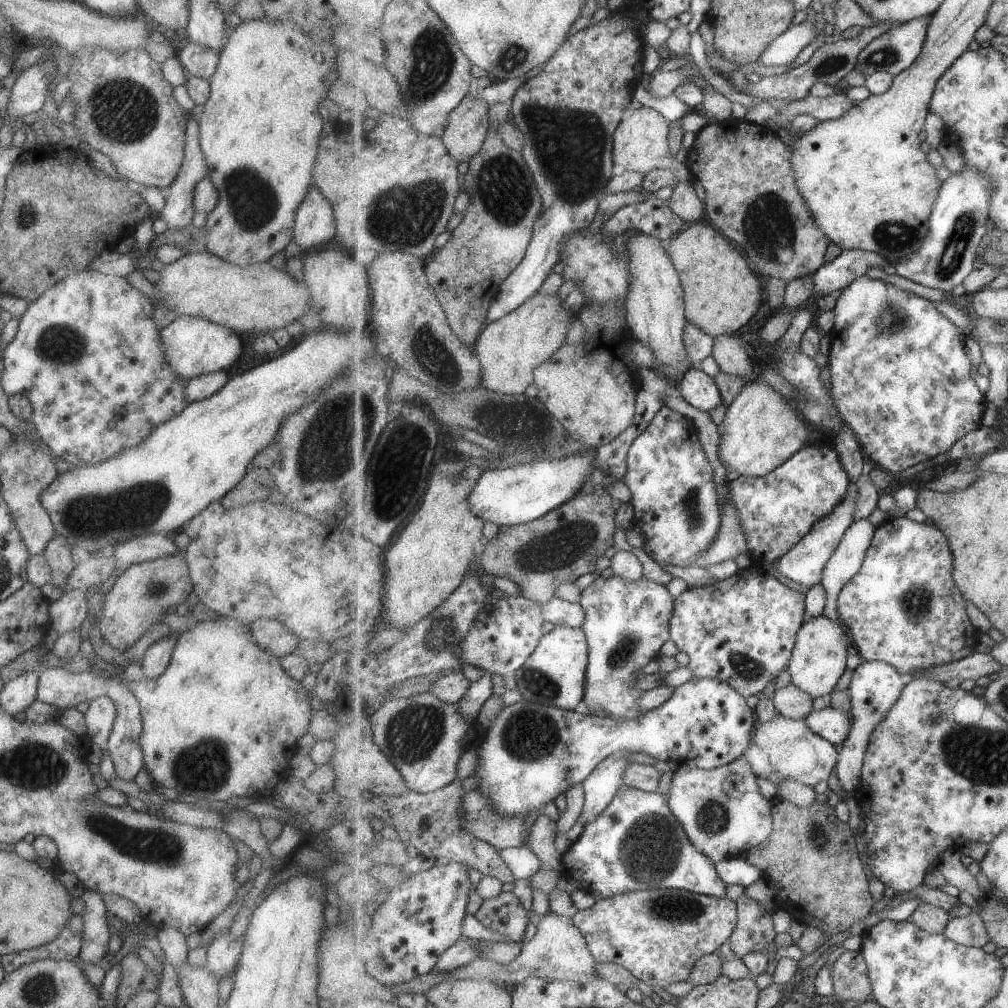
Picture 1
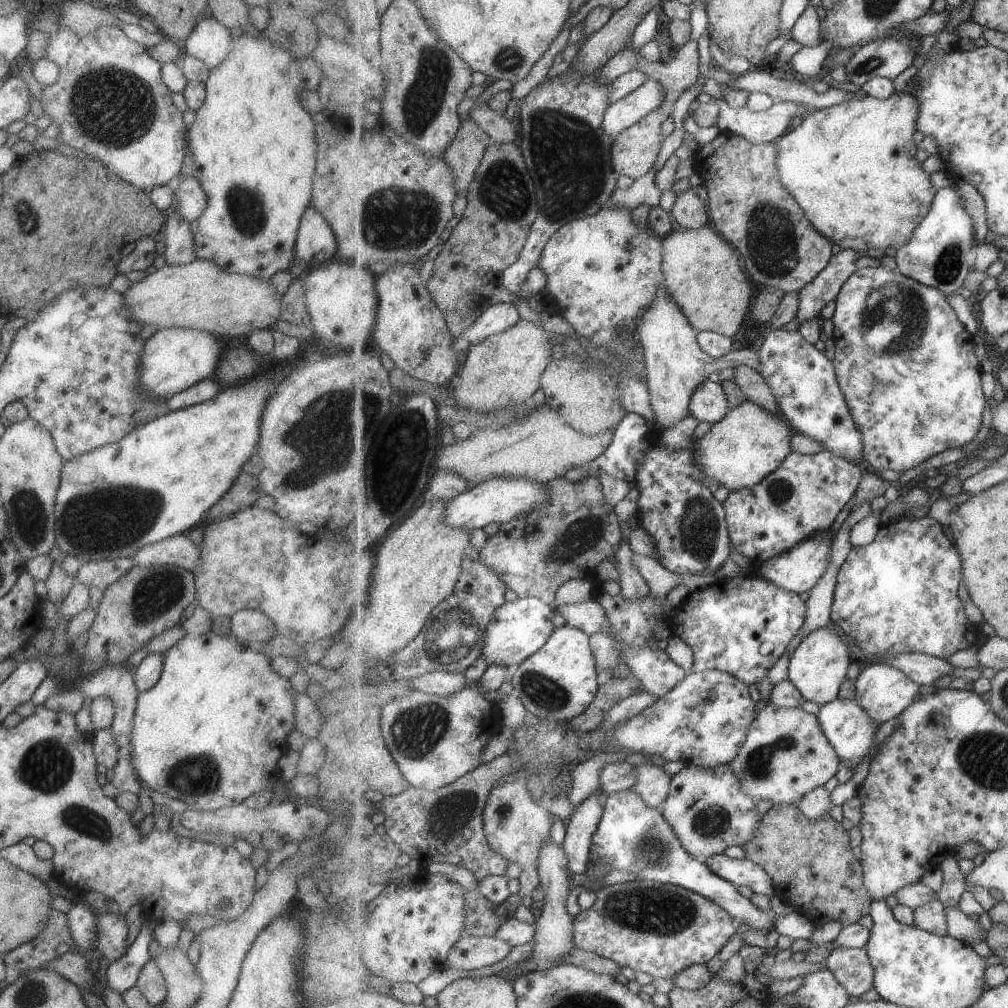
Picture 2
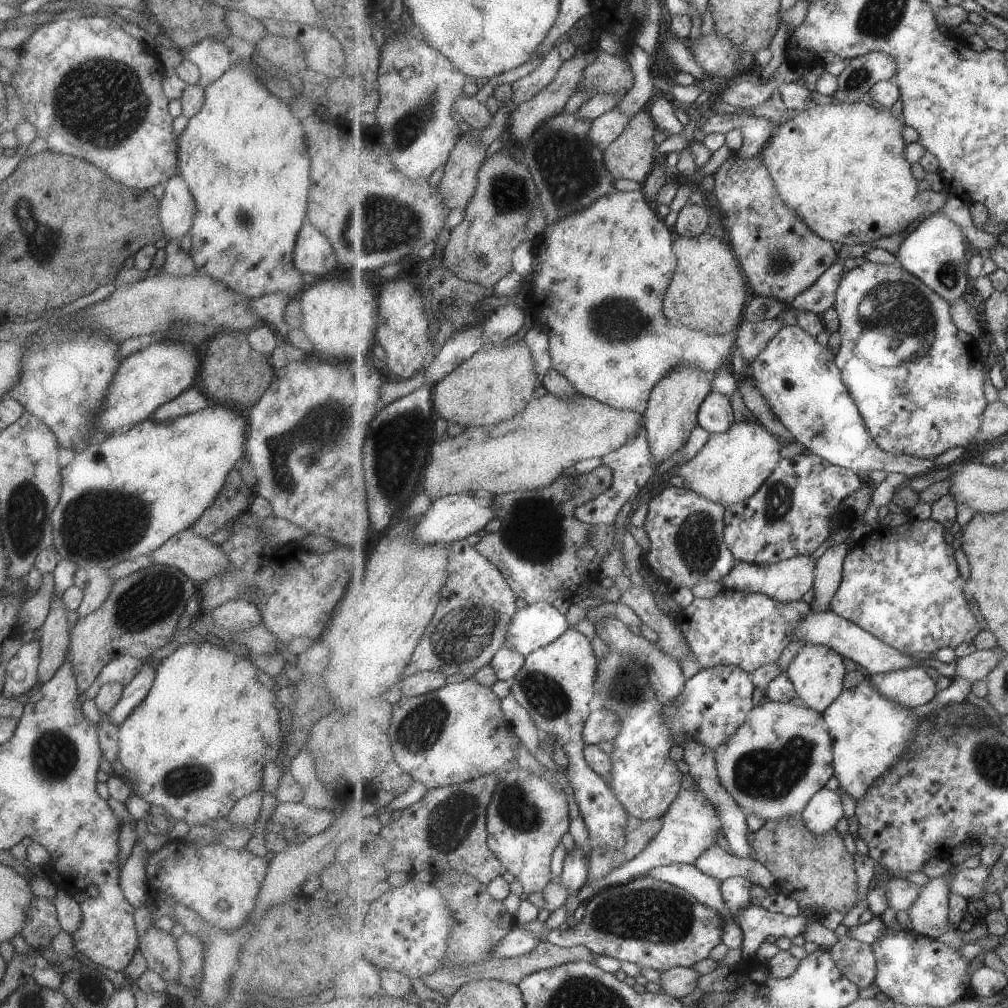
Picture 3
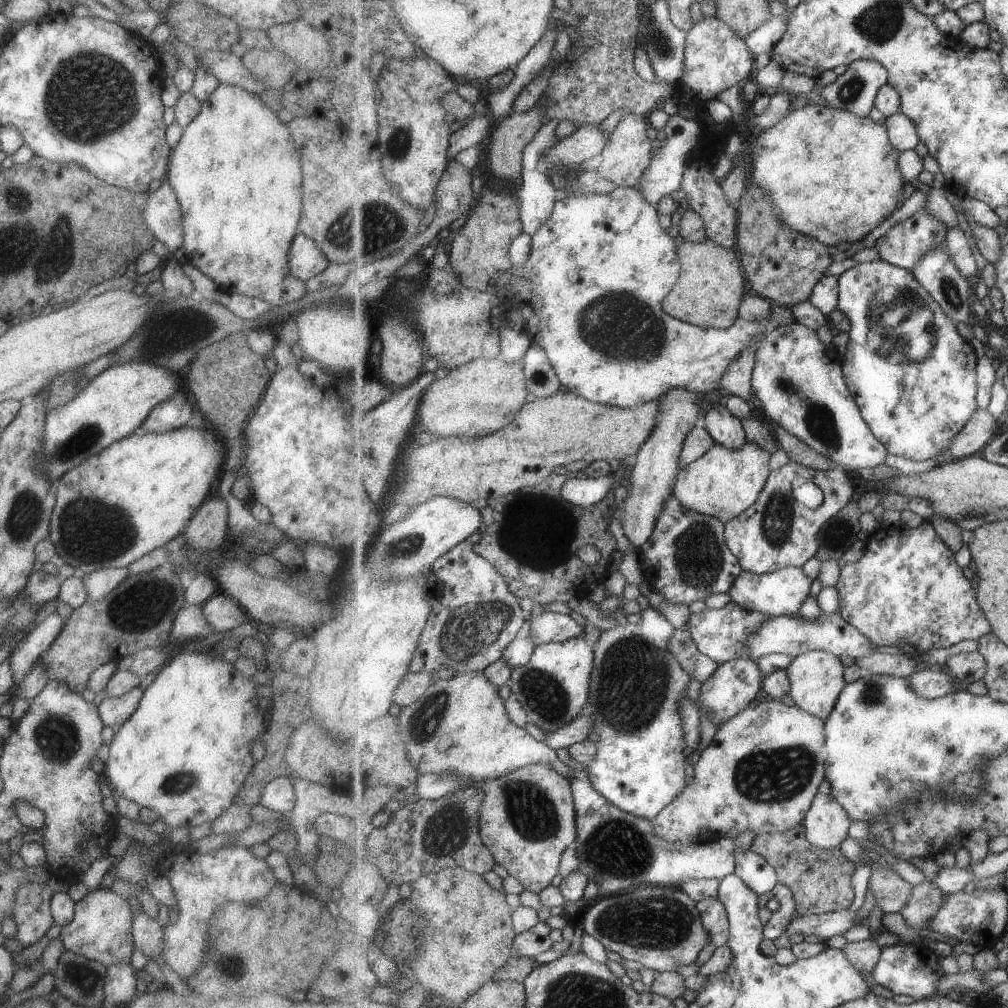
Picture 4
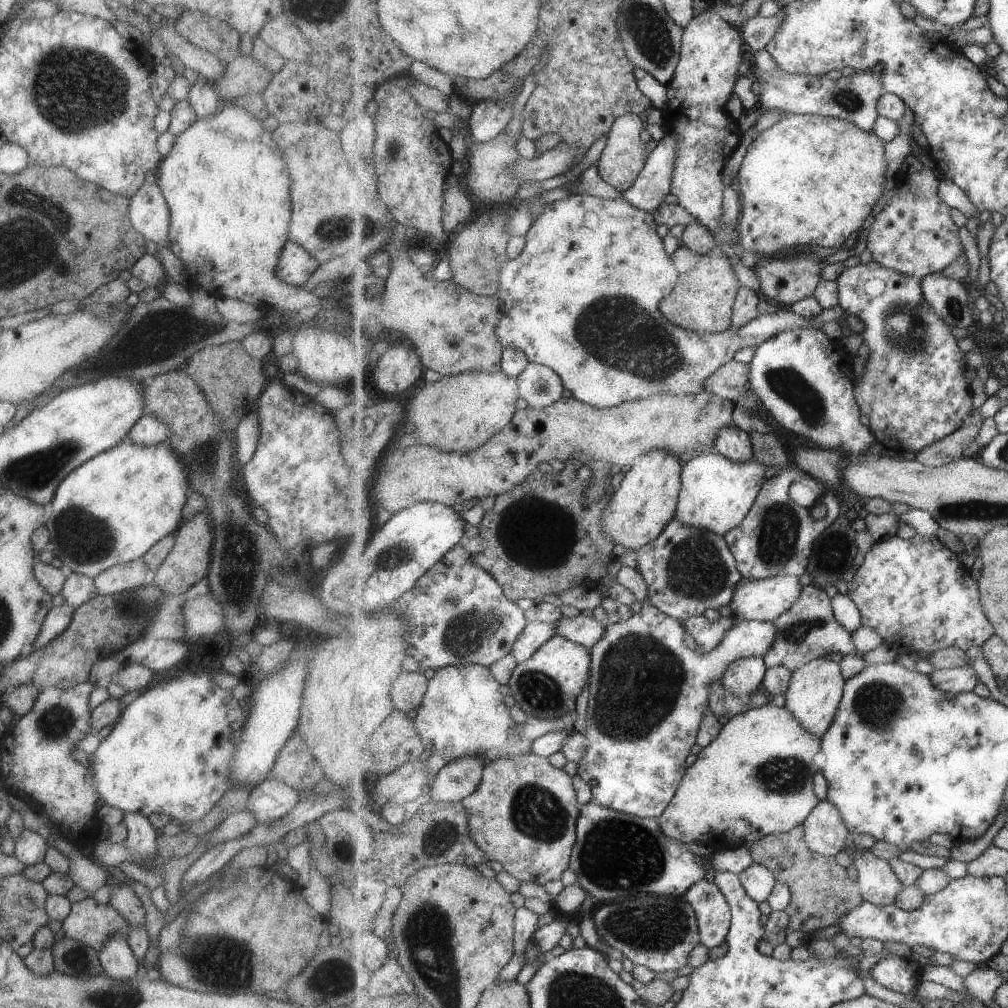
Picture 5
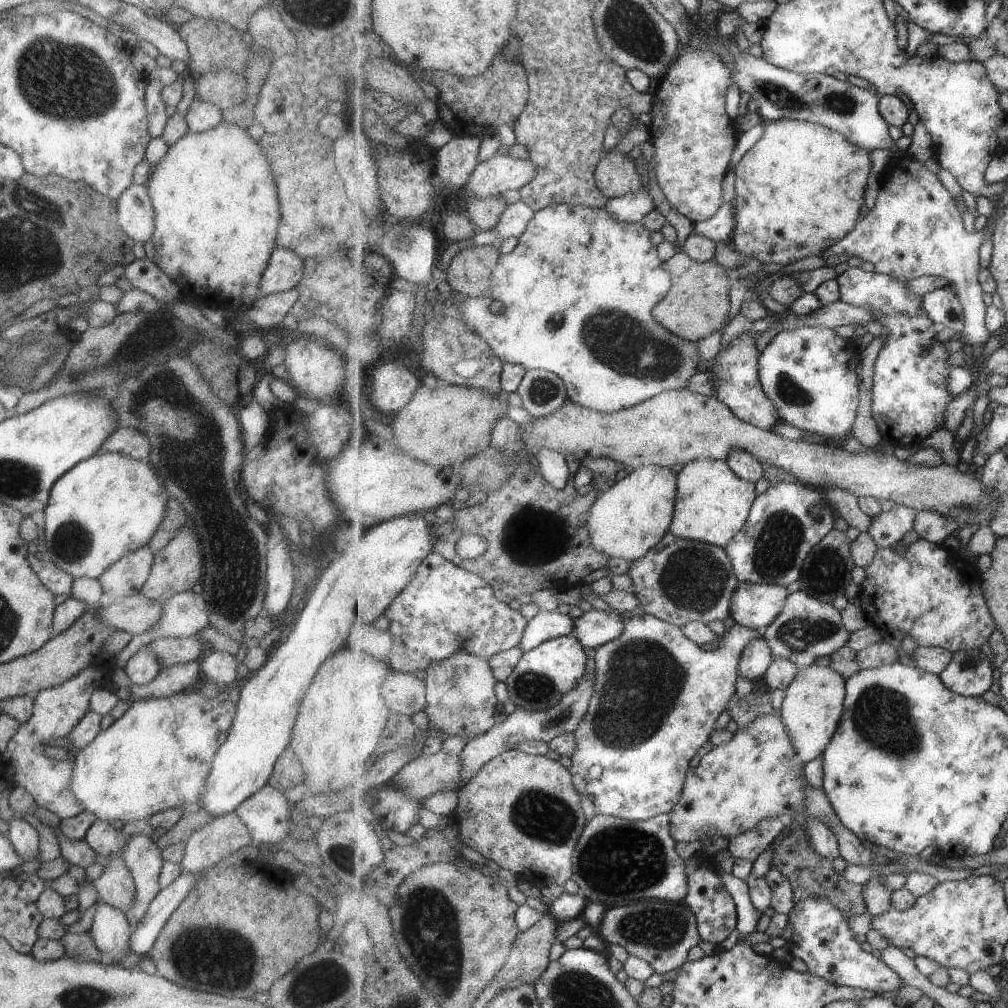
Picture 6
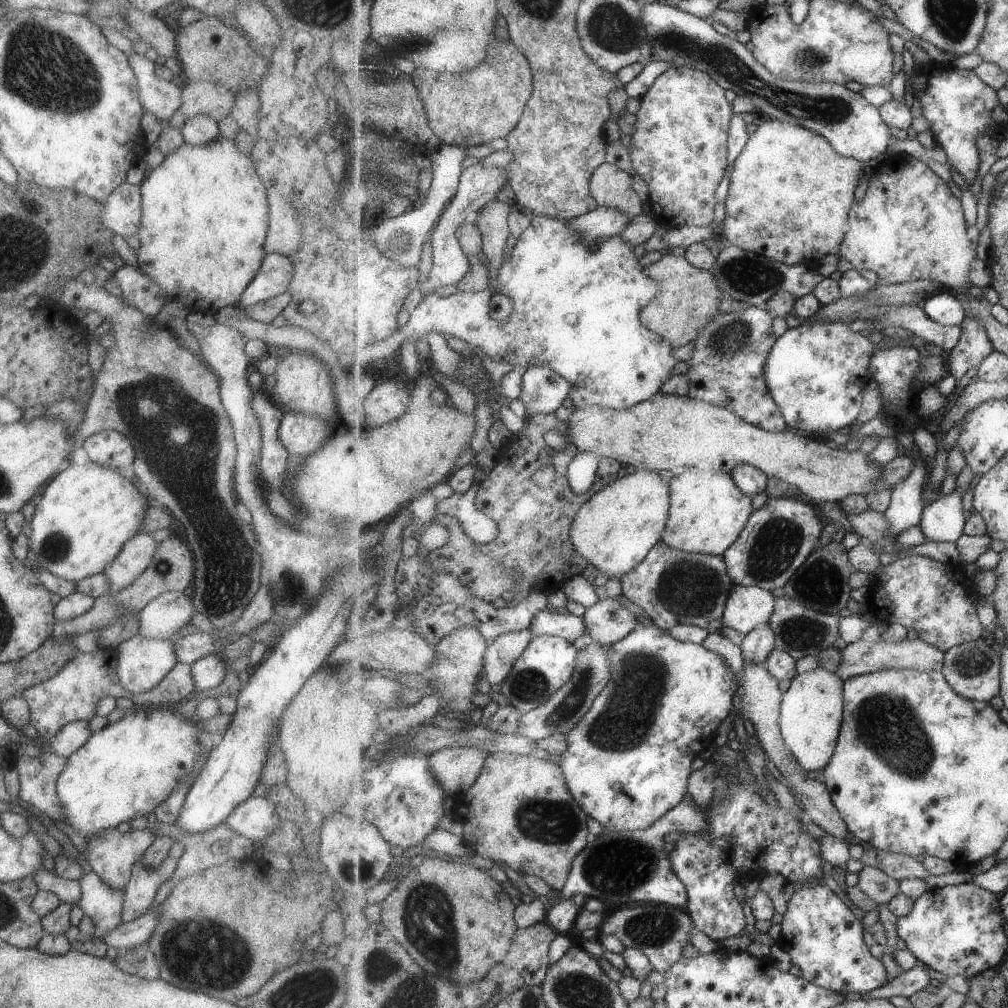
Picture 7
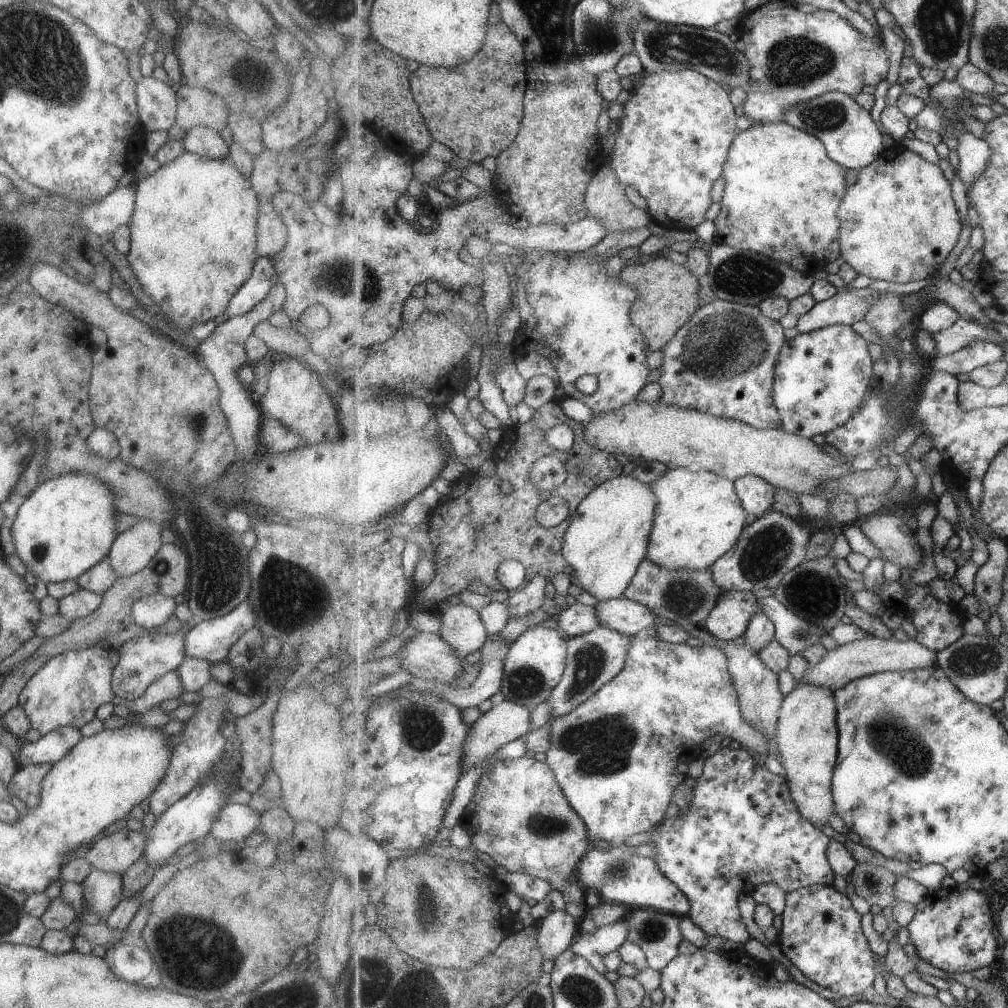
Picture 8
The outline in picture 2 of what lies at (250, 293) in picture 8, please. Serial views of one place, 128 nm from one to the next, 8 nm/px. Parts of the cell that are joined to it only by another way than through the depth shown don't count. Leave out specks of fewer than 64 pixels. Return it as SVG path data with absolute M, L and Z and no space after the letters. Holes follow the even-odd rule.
M309 206L301 216L294 256L309 267L317 267L336 255L335 236L326 226L325 220Z

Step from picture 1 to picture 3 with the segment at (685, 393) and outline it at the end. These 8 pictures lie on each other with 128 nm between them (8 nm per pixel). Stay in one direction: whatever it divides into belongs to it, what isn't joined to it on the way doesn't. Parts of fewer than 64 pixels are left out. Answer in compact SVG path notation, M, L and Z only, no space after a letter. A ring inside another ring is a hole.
M714 391L701 406L698 418L699 426L709 434L728 432L730 426L737 422L732 400Z

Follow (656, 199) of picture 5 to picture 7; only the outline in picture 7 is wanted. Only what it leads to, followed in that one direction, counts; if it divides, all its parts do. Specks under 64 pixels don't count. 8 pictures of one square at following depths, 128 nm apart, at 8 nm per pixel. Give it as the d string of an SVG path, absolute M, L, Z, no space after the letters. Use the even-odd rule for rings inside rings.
M601 206L585 216L573 217L571 226L575 232L583 234L587 238L587 242L593 246L595 240L622 234L627 230L631 221L632 219L627 214L623 214L621 210Z

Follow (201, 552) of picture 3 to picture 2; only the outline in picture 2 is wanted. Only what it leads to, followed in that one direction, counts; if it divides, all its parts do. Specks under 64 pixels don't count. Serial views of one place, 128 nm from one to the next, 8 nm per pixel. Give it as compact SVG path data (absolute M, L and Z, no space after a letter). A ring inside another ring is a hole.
M187 533L171 536L135 552L131 556L134 565L174 565L193 572L200 560L200 551L198 546L189 540Z

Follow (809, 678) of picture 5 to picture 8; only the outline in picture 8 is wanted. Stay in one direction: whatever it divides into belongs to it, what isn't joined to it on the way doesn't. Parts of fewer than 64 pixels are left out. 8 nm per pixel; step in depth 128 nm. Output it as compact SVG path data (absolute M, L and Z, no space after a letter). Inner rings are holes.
M802 682L796 684L786 695L781 707L777 729L777 756L782 764L786 779L793 794L795 804L799 806L801 814L818 826L830 826L831 816L836 814L835 797L833 796L833 776L840 758L840 730L838 728L837 700L835 691L827 690L823 686Z

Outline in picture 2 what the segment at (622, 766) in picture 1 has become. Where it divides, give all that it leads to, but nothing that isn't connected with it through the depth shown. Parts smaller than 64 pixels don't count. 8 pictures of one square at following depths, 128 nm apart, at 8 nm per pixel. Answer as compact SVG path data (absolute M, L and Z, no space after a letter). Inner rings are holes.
M601 786L587 797L571 816L562 848L568 859L570 876L585 875L592 863L590 855L595 834L604 816L607 794Z

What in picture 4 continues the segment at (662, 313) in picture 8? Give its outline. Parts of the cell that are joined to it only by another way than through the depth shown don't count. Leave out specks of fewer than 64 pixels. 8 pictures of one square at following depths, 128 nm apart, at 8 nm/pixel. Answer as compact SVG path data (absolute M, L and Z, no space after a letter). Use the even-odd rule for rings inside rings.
M709 238L706 242L692 244L681 242L677 255L682 272L674 290L664 296L662 308L672 318L699 327L729 329L740 317L743 297L744 270L739 262L737 249L727 249L714 244Z

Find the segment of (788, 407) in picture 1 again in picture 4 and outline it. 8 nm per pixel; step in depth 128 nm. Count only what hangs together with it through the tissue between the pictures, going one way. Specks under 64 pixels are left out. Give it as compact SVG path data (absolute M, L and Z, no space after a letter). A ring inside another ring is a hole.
M749 440L739 449L729 449L715 444L702 457L682 468L674 490L675 497L681 502L683 507L697 513L716 517L720 522L727 524L737 519L749 508L752 508L753 504L756 504L771 474L769 471L769 460L771 460L771 454L768 454Z

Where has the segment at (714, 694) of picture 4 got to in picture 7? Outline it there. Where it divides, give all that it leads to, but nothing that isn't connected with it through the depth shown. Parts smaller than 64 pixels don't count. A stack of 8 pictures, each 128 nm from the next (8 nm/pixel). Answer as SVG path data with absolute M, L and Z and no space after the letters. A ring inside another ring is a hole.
M770 623L759 624L755 630L746 634L742 641L744 660L751 664L764 664L775 650L776 634Z

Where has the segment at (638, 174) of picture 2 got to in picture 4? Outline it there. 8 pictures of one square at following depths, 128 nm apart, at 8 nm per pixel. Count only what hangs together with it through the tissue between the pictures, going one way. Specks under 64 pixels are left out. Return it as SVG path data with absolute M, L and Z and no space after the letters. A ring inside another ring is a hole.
M630 113L620 118L597 162L601 176L617 187L637 187L640 184L653 157L653 144L647 136L649 126L647 116Z

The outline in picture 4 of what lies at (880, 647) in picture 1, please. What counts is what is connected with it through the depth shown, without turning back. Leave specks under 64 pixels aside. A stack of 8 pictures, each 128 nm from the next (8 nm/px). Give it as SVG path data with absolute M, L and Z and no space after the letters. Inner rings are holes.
M927 520L913 529L892 526L875 531L860 560L843 566L836 588L842 599L843 619L864 633L875 646L885 645L894 649L893 644L901 644L903 638L905 646L915 646L921 654L929 650L941 650L963 640L978 642L993 630L977 602L973 584L965 578L963 568L955 562L953 552Z

